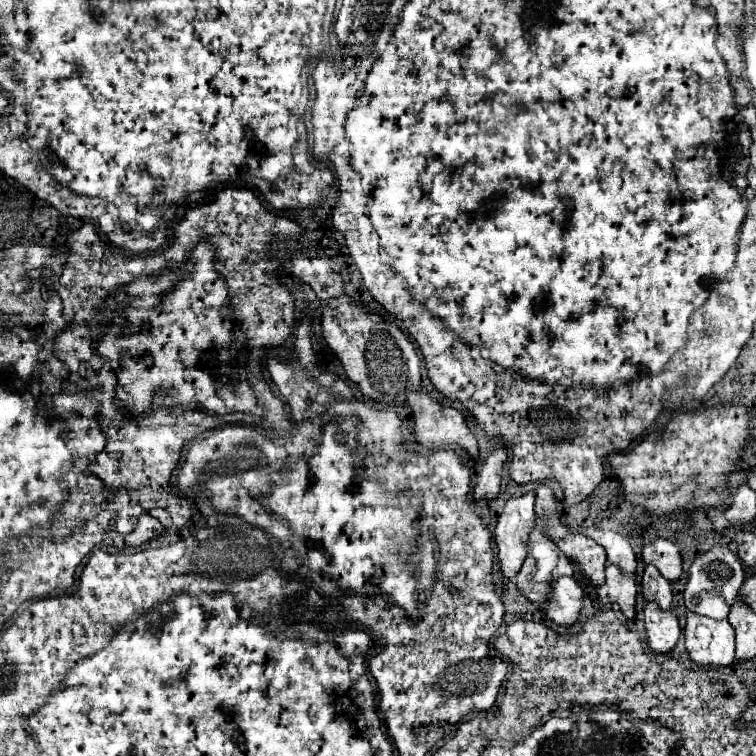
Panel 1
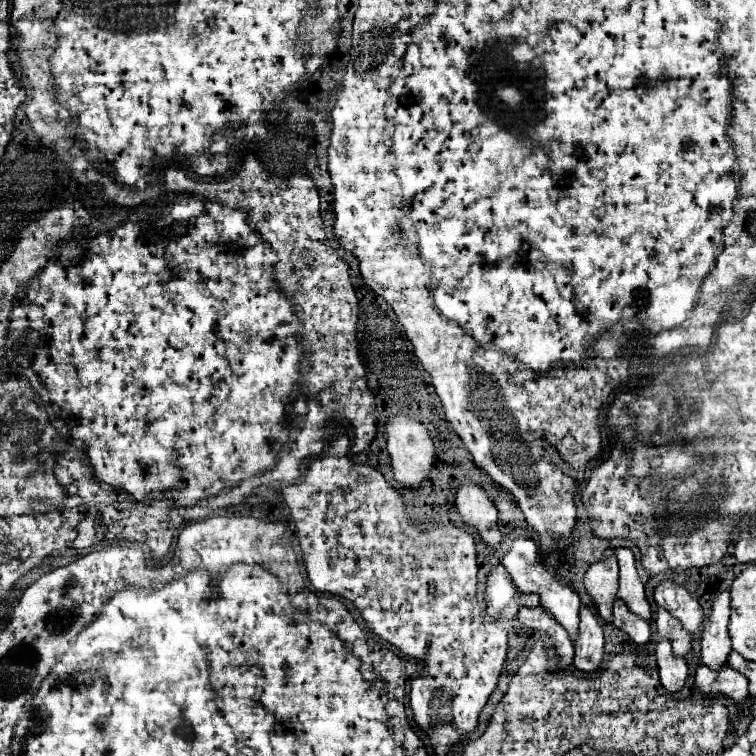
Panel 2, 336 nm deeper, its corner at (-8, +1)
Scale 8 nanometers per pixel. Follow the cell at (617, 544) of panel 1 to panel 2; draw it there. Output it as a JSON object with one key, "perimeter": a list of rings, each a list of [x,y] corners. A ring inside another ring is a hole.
{"perimeter":[[[616,548],[616,558],[618,558],[618,564],[620,564],[618,598],[622,598],[634,614],[638,614],[640,618],[650,620],[650,604],[646,600],[644,586],[638,578],[632,550],[630,548]]]}

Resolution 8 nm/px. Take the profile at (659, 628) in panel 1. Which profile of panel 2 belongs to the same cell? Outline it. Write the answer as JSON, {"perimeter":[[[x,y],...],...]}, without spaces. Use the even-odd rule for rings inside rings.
{"perimeter":[[[662,638],[656,646],[656,662],[660,682],[666,688],[666,692],[678,692],[688,680],[688,666],[682,656],[674,656],[672,646],[666,638]]]}

